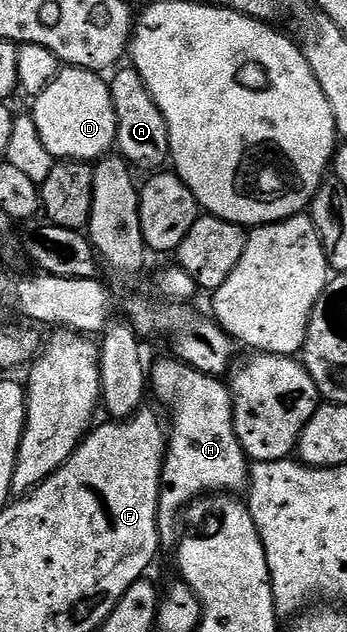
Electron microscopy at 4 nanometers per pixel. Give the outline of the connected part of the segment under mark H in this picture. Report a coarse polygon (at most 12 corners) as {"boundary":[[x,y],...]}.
{"boundary":[[179,358],[150,368],[172,407],[160,542],[205,494],[236,494],[250,461],[232,393]]}

